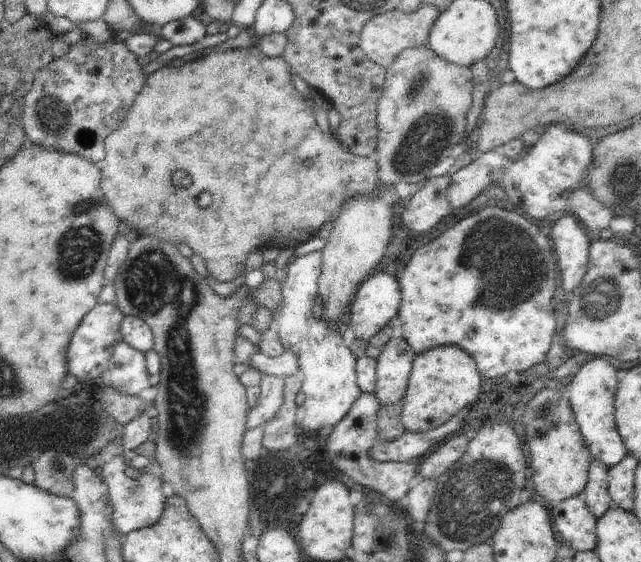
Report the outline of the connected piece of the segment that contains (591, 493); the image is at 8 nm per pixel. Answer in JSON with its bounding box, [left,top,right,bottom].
[580,459,611,519]

